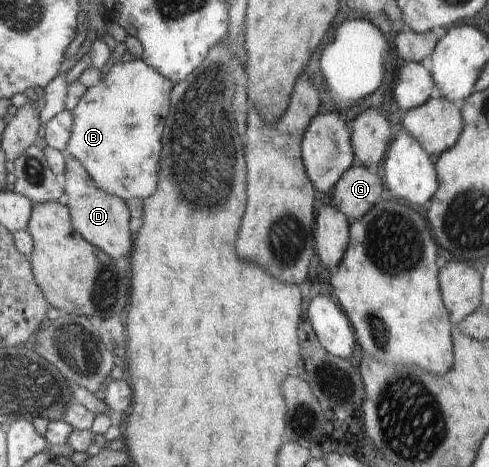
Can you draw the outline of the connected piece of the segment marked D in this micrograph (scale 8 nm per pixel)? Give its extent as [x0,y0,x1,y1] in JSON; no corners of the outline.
[62,157,134,257]

